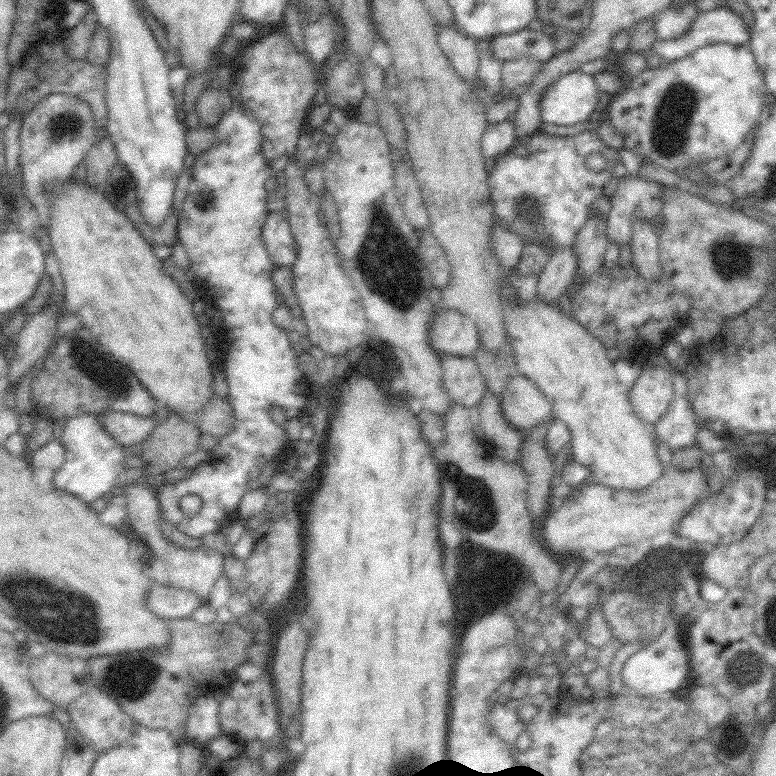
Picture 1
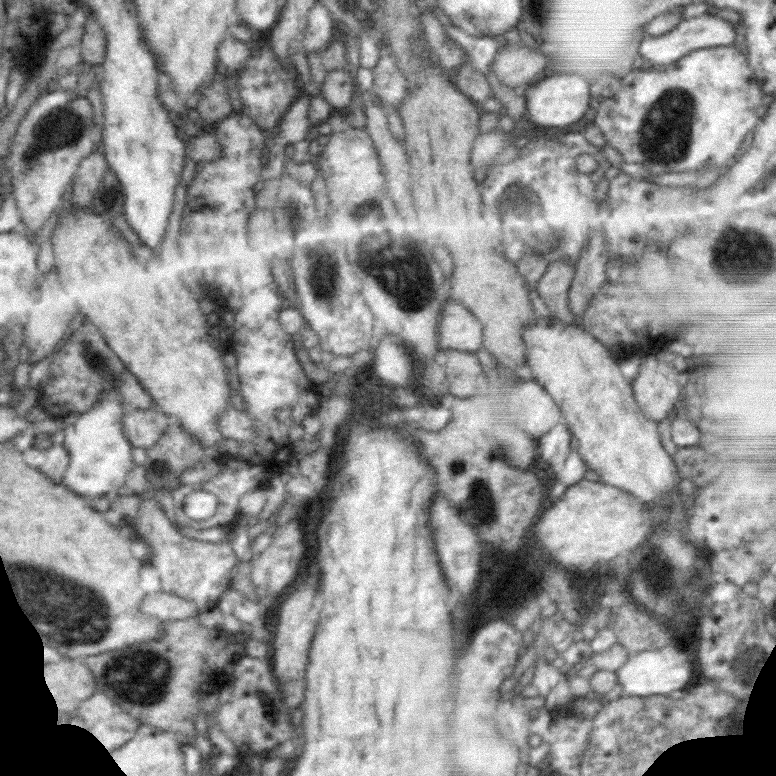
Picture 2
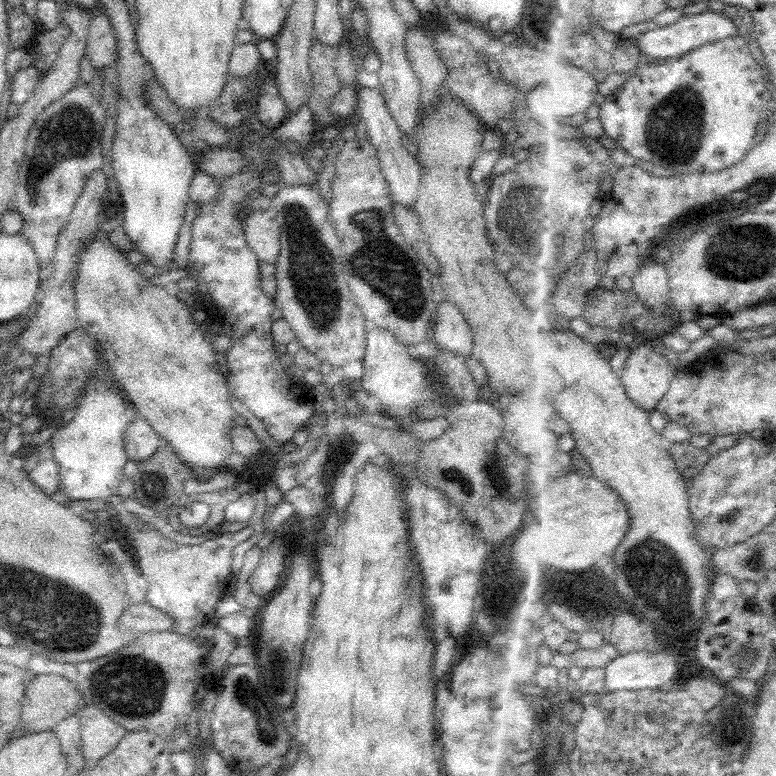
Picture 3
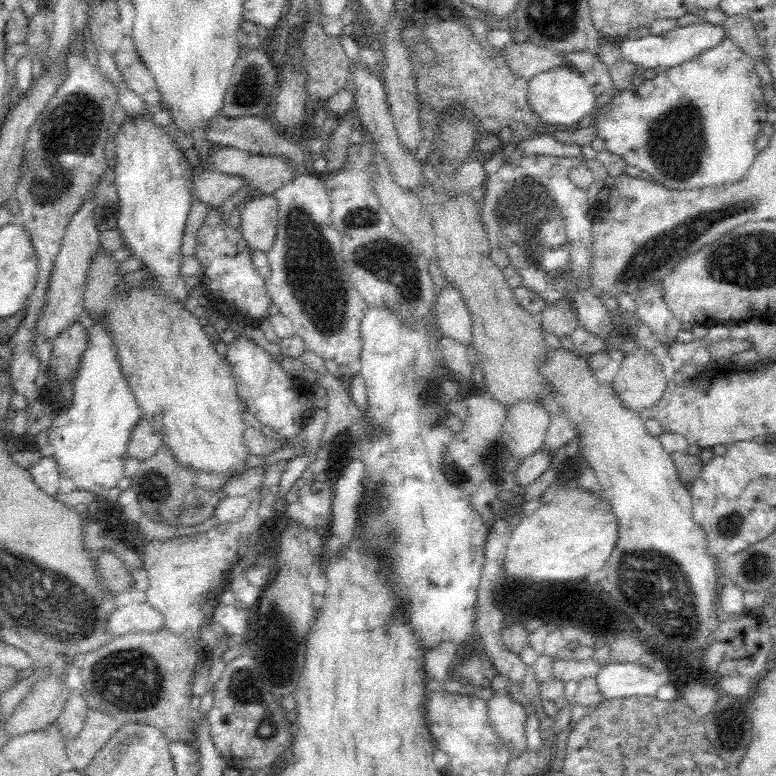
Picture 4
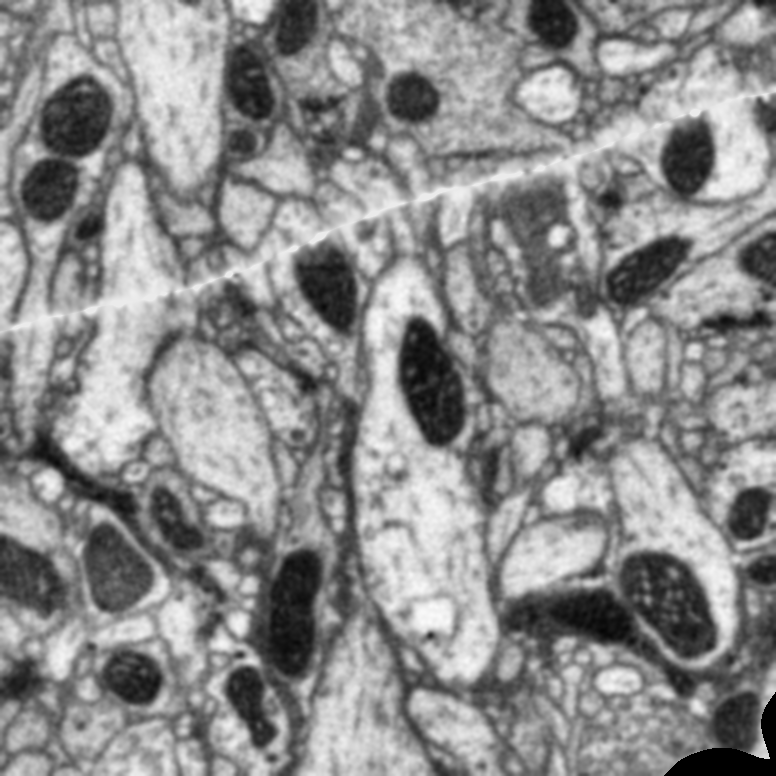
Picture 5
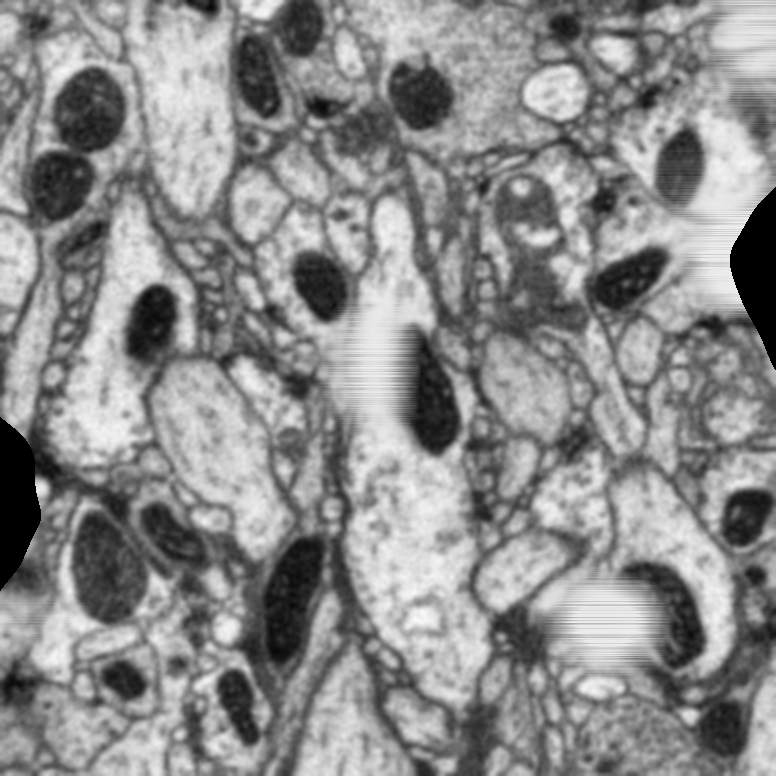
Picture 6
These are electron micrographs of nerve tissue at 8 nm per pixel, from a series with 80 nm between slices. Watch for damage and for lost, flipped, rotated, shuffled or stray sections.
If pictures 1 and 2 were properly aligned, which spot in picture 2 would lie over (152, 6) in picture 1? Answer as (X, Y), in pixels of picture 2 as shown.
(145, 7)

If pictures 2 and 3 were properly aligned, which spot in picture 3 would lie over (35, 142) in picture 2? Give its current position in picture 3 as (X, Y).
(41, 148)

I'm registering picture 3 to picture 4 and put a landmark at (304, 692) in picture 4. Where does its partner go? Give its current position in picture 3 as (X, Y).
(303, 699)

